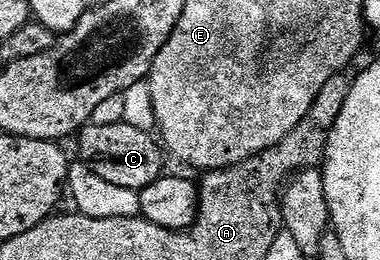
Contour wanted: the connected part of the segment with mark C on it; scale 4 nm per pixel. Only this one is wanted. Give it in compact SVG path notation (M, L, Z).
M89 122L78 133L78 141L80 140L78 160L98 178L111 182L114 186L126 186L126 190L139 192L162 176L160 170L162 148L155 139L152 141L152 138L149 133L123 122L110 126L98 126Z

